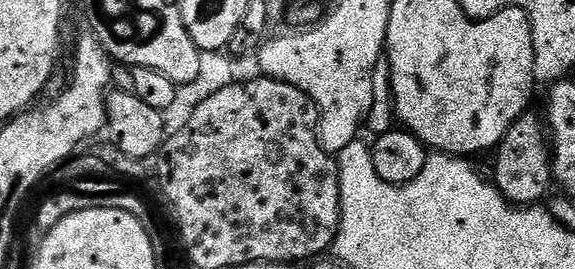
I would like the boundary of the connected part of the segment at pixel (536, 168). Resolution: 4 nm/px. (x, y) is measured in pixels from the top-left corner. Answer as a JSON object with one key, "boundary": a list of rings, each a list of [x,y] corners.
{"boundary":[[[527,111],[522,115],[497,146],[495,156],[497,156],[497,162],[493,165],[491,180],[511,204],[518,207],[533,207],[546,200],[550,192],[549,184],[552,186],[555,178],[551,141],[547,136],[546,122],[542,118],[540,121],[533,111]]]}

